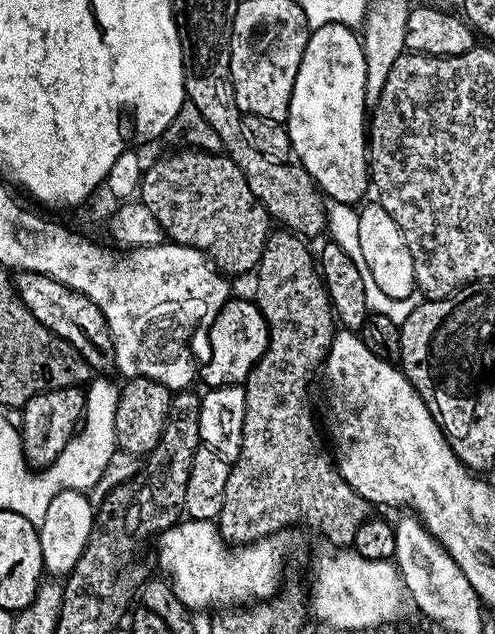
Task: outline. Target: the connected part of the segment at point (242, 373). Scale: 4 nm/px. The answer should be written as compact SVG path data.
M230 298L219 310L215 322L209 328L209 361L199 368L199 380L205 383L206 389L221 388L224 384L244 385L251 370L263 358L269 345L269 327L263 314L252 299L237 300Z

